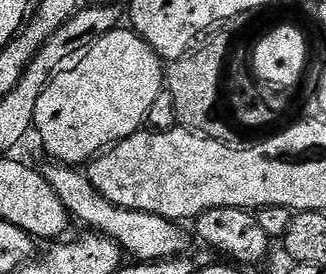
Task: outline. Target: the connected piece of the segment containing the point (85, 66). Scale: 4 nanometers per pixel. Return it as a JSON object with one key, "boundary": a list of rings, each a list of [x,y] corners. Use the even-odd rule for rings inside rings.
{"boundary":[[[130,27],[113,29],[71,64],[50,78],[40,103],[36,103],[34,129],[55,162],[82,167],[91,159],[128,139],[147,124],[152,103],[164,91],[164,62],[157,51]]]}

